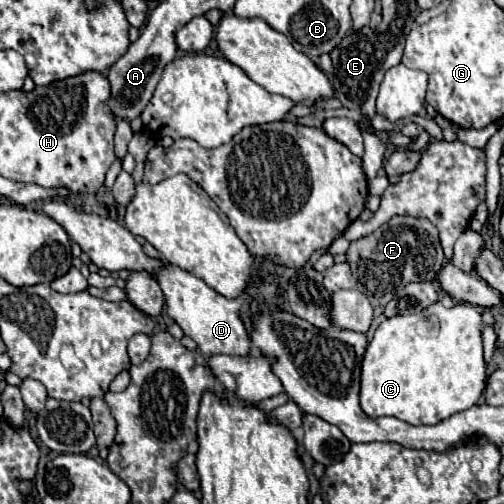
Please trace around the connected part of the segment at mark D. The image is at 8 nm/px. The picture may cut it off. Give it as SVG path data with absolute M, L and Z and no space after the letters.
M170 263L158 273L158 283L166 299L168 315L182 327L184 335L192 337L198 343L198 349L204 355L238 355L246 357L250 353L250 337L246 333L244 321L240 319L240 309L244 307L244 299L226 299L214 289L210 289L202 279L192 273L174 267Z

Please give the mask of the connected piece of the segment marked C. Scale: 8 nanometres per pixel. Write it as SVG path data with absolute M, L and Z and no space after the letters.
M434 303L420 313L382 321L362 359L362 411L372 419L388 415L412 425L436 425L476 405L486 385L480 331L480 311L470 303L456 303L450 309Z

